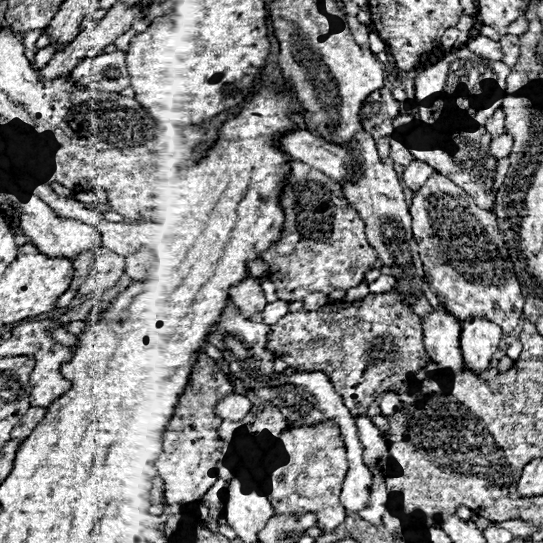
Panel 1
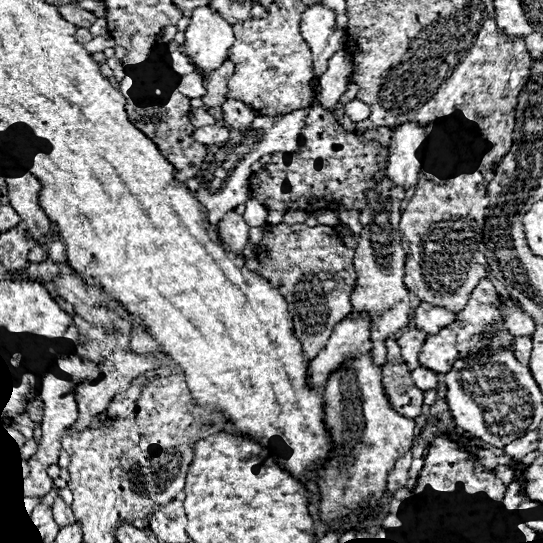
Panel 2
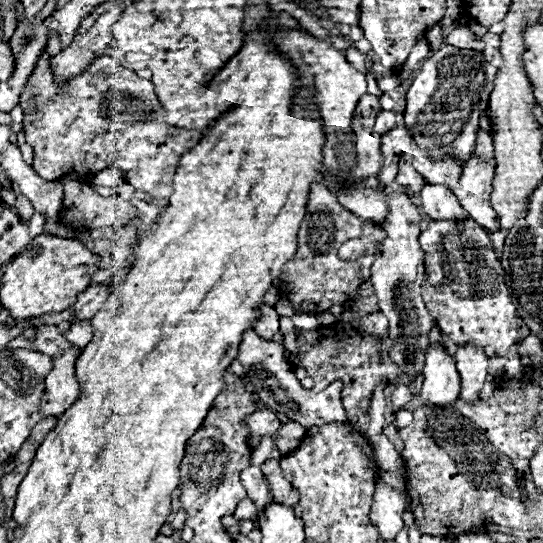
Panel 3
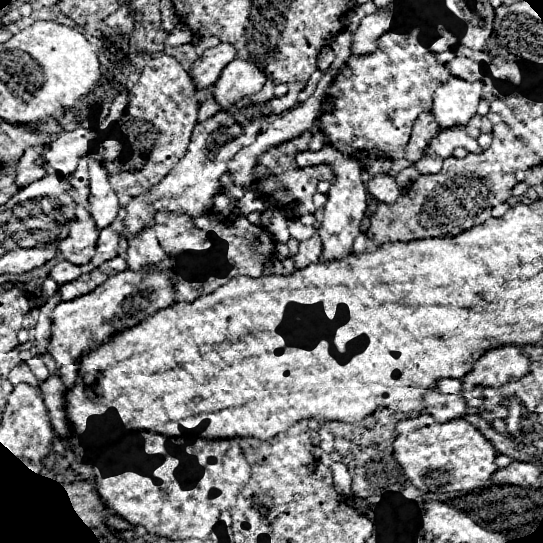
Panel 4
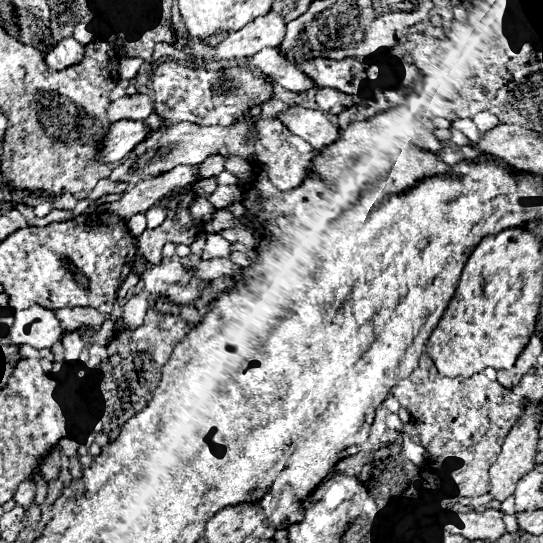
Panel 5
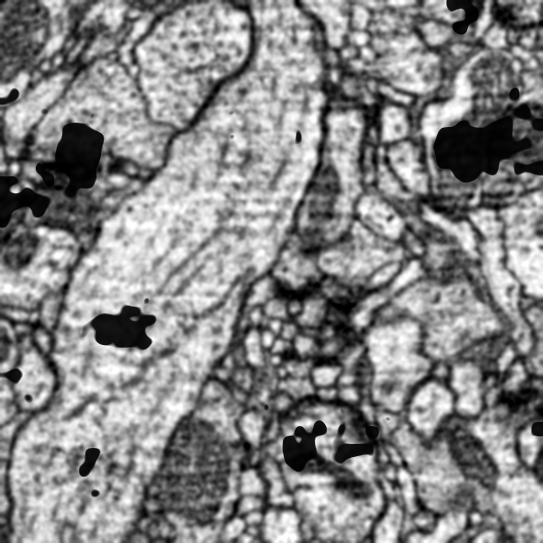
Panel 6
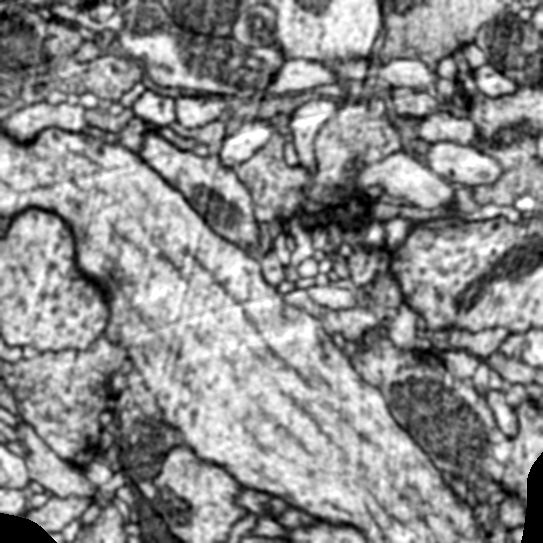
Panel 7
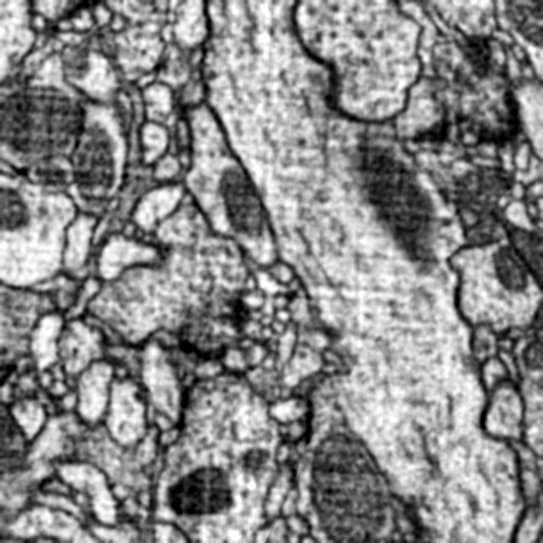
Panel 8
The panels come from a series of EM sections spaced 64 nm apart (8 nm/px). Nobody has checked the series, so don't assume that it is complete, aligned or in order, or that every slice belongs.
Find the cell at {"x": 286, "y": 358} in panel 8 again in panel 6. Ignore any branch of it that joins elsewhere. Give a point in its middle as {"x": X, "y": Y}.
{"x": 253, "y": 349}

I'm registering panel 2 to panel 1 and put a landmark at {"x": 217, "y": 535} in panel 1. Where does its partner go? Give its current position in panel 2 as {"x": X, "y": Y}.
{"x": 169, "y": 26}

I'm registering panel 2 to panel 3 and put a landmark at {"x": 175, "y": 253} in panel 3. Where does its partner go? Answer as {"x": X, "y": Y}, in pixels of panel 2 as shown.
{"x": 167, "y": 318}

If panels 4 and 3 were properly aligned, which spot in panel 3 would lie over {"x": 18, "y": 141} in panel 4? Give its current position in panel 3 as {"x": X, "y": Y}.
{"x": 512, "y": 170}

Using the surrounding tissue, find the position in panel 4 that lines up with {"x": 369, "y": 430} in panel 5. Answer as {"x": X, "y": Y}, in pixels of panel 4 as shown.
{"x": 345, "y": 428}

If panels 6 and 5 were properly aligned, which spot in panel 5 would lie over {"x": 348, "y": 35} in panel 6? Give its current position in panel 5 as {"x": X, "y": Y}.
{"x": 470, "y": 132}

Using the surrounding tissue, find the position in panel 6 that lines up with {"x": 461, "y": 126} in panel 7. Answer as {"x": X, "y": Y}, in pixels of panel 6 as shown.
{"x": 474, "y": 410}

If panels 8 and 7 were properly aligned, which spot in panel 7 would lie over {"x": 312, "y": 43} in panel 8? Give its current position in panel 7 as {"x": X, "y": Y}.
{"x": 62, "y": 237}

